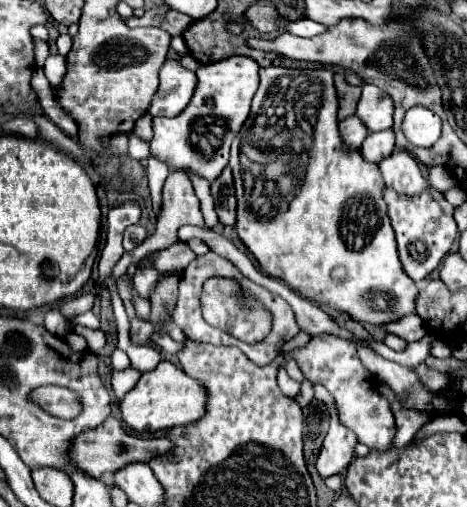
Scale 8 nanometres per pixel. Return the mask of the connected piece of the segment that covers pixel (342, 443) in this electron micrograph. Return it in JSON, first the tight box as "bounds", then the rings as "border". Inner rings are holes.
{"bounds":[313,385,357,479],"border":[[[313,385],[313,391],[315,391],[315,397],[325,401],[325,405],[331,411],[331,427],[323,441],[319,457],[317,457],[317,471],[323,479],[327,479],[327,477],[345,473],[345,469],[349,467],[349,463],[353,459],[353,449],[357,443],[357,437],[353,437],[353,433],[337,421],[333,397],[329,395],[329,391],[323,385]]]}

